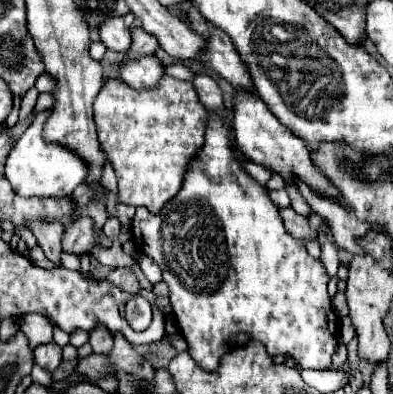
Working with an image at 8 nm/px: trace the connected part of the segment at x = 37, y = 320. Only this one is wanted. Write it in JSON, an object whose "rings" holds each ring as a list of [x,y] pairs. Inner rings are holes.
{"rings":[[[37,313],[23,315],[23,317],[19,319],[19,327],[21,327],[21,331],[29,337],[29,345],[31,345],[31,347],[37,347],[37,345],[53,341],[51,321],[45,319],[43,315],[37,315]]]}

